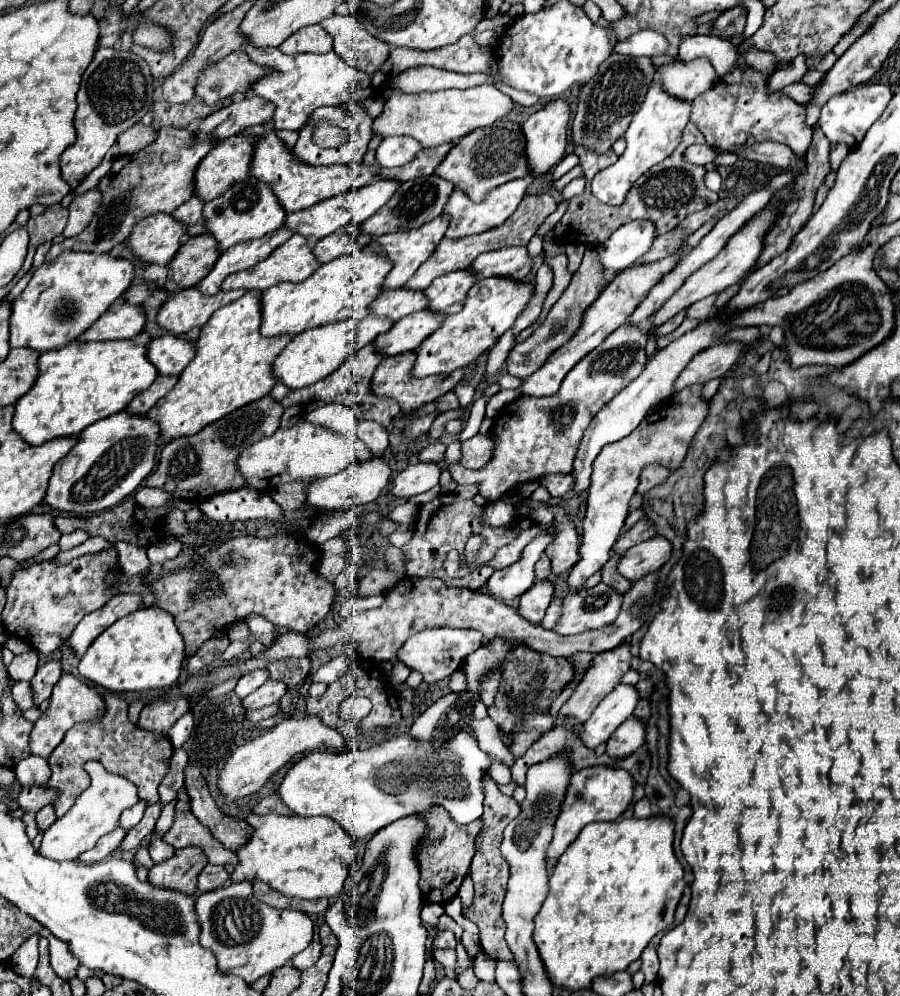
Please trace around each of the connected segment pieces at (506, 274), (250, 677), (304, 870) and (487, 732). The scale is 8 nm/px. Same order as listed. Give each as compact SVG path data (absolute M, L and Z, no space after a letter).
M511 246L511 248L501 248L495 252L481 254L475 258L475 262L469 266L469 270L479 278L511 278L511 280L521 280L529 274L531 270L531 260L527 256L527 248L523 246Z
M255 670L251 674L245 674L237 686L235 686L235 694L239 698L245 698L247 694L251 694L255 688L259 688L259 684L263 684L267 680L267 672L265 670Z
M255 816L245 818L253 828L253 836L247 844L236 851L239 864L231 874L233 882L260 880L274 890L305 898L335 898L345 878L349 876L349 866L355 864L357 852L351 836L331 818L301 818L301 816Z
M489 716L479 720L479 734L477 736L479 736L479 748L483 752L489 752L491 756L495 756L495 760L499 760L505 766L513 766L515 756L501 742L499 728L497 728L497 724Z

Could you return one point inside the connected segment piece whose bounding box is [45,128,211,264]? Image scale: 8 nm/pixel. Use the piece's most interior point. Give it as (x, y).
(159, 178)

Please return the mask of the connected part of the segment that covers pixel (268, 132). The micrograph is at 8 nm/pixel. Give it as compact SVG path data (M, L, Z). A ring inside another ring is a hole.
M259 124L253 128L247 128L243 134L257 138L251 158L251 176L257 180L269 184L273 194L277 196L281 208L289 212L311 208L313 204L327 200L331 196L349 192L353 188L361 188L377 178L379 166L299 166L295 158L291 158L291 150L285 148L285 144L277 138L275 130L269 124Z

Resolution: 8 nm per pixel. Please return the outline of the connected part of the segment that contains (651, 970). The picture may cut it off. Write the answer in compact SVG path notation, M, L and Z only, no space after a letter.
M657 934L649 944L647 948L643 950L641 954L641 972L645 974L645 980L657 980L657 970L659 970L659 958L657 958L657 946L659 946L659 940L661 940L663 934Z

